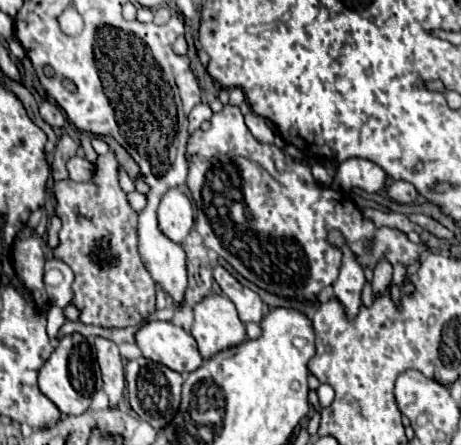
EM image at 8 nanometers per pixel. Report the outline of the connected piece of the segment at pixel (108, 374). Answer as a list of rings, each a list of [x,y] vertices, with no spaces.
[[[96,337],[93,347],[96,352],[96,361],[101,370],[103,390],[110,397],[110,407],[116,407],[126,389],[124,363],[118,353],[118,345],[104,337]]]

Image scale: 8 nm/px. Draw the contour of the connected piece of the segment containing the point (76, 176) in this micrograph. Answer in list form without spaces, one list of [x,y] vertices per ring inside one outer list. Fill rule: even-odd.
[[[72,157],[68,161],[68,173],[72,181],[90,181],[90,177],[94,175],[94,165],[88,159]]]

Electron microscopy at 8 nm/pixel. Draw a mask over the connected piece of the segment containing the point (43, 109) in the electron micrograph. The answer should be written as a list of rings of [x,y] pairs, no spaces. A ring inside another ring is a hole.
[[[42,101],[42,105],[40,105],[40,117],[42,117],[48,125],[58,127],[58,129],[66,123],[64,113],[62,113],[54,103],[50,103],[50,101]]]

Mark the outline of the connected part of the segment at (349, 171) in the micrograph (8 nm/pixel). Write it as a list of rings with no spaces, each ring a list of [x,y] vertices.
[[[352,157],[338,165],[336,175],[334,175],[334,187],[344,189],[344,191],[358,187],[362,191],[376,193],[386,187],[386,173],[382,171],[382,167],[378,167],[376,163],[368,159]]]

